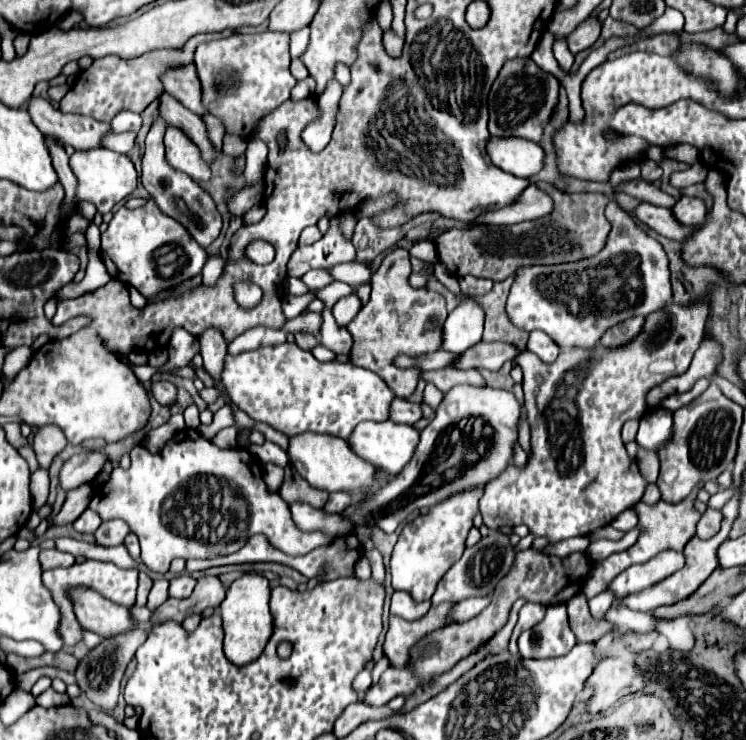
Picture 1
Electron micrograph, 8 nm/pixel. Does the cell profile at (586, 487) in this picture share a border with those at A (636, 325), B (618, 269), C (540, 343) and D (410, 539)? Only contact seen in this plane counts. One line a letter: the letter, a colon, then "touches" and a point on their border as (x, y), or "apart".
A: touches (628, 343)
B: touches (580, 349)
C: touches (541, 360)
D: touches (478, 500)

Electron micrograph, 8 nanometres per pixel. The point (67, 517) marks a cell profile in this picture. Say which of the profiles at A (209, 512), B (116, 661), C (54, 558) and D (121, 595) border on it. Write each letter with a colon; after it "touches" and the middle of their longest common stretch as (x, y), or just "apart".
A: touches (90, 498)
B: apart
C: apart
D: apart

